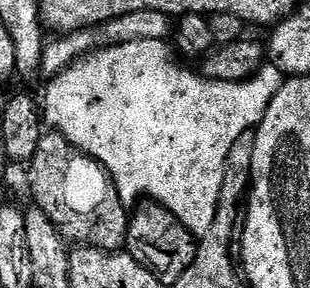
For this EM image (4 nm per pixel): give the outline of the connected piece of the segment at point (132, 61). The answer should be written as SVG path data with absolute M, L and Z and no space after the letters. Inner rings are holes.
M136 39L133 43L118 43L101 49L104 50L100 53L100 59L92 59L93 57L77 59L63 73L53 75L47 80L48 88L44 91L44 99L42 98L43 122L49 128L66 136L79 151L84 151L93 159L98 160L104 166L105 171L116 171L116 175L112 179L115 187L124 187L124 191L145 191L145 193L152 191L151 202L161 203L163 207L170 209L170 213L174 213L174 217L178 217L178 221L182 221L182 225L186 225L186 229L191 231L193 235L199 237L206 234L210 225L214 225L214 213L218 209L218 197L222 193L222 177L224 176L226 157L230 153L234 141L238 141L238 137L242 133L246 133L249 129L259 125L264 116L264 111L278 93L280 86L284 84L286 76L277 67L264 65L250 79L244 79L240 83L219 83L216 79L206 79L203 74L196 72L195 75L194 72L179 67L172 60L173 48L163 39L158 41ZM144 123L148 126L148 131L140 131L143 129Z

